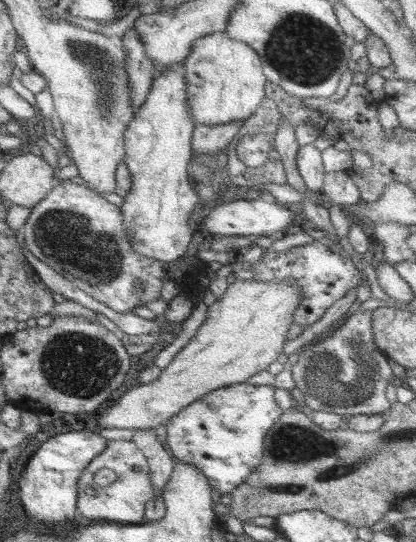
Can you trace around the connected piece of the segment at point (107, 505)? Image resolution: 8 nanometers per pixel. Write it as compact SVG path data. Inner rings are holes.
M110 440L107 442L106 449L98 454L80 474L78 478L78 514L86 520L92 522L122 522L126 525L128 522L145 523L144 510L145 503L154 502L155 495L152 489L152 482L148 478L148 464L142 452L137 448L133 441L124 442L124 440ZM104 468L113 470L118 478L108 486L98 486L94 483L95 474ZM86 487L96 491L94 496L85 494Z

